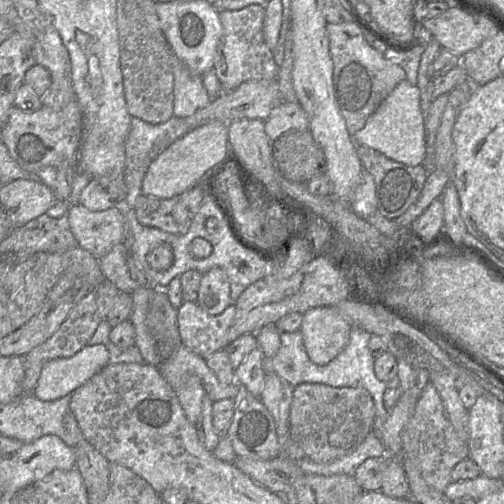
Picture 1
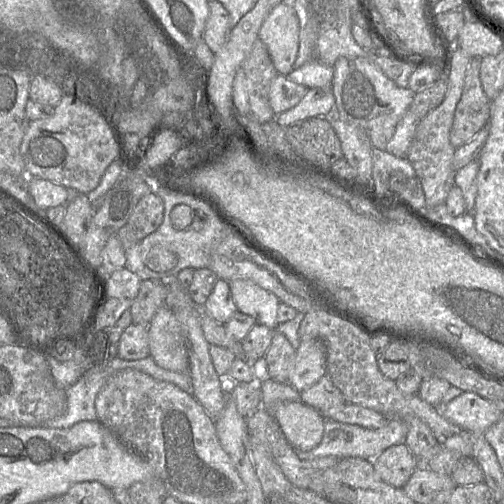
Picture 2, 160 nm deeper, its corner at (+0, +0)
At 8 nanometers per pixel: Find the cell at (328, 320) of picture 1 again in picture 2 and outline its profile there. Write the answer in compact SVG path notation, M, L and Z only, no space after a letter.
M302 338L295 350L288 383L298 392L313 386L326 373L326 348L316 338Z

